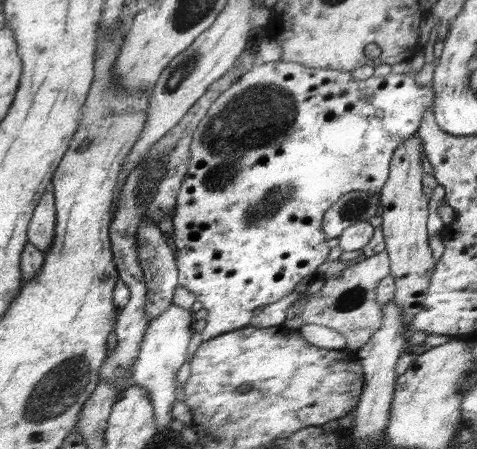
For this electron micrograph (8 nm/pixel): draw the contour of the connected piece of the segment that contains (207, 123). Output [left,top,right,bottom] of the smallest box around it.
[172,60,436,342]

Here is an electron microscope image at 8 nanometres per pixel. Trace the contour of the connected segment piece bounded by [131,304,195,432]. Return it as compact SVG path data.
M176 304L162 312L158 318L150 319L149 330L146 331L141 350L131 370L134 384L145 388L152 397L153 407L157 413L158 432L170 428L170 420L174 419L174 390L179 386L179 382L176 382L176 372L186 362L188 344L192 340L192 322L195 322L192 320L192 310L184 310Z

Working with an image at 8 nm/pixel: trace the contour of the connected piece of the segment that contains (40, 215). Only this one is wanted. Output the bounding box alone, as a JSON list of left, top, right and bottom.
[29,191,57,252]

